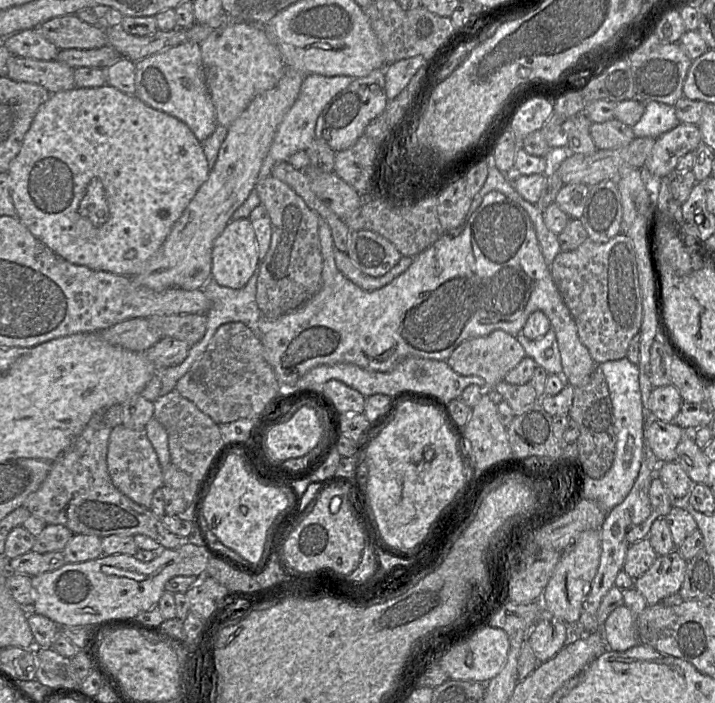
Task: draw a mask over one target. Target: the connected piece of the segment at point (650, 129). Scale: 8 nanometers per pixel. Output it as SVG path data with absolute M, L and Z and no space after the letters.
M650 101L646 103L641 119L632 127L632 130L636 137L657 139L679 123L674 106Z

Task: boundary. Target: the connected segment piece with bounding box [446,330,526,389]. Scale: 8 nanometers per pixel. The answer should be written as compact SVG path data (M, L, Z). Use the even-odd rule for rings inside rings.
M494 330L485 336L472 337L460 343L446 360L453 371L463 376L478 376L485 380L488 388L493 388L524 357L525 351L512 336L503 330Z

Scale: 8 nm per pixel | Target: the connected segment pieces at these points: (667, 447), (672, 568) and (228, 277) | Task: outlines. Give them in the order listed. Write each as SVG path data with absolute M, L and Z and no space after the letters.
M648 412L644 440L648 443L658 463L675 460L676 447L685 434L686 430L674 422L664 422Z
M677 549L657 556L652 566L634 581L634 588L645 598L647 605L659 604L679 592L684 581L687 561Z
M249 218L231 220L215 239L211 278L219 285L242 288L259 264L257 241Z

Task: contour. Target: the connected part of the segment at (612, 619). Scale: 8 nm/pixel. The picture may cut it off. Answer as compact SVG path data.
M625 605L612 611L602 626L607 648L612 651L626 651L639 643L637 616Z

